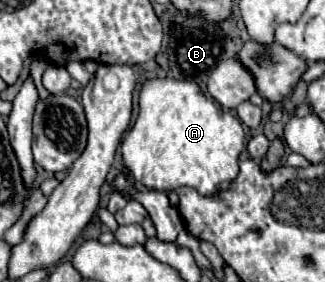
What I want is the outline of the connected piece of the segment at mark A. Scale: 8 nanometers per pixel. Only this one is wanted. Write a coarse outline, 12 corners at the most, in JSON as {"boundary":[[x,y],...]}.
{"boundary":[[151,79],[123,139],[147,189],[217,197],[241,121],[191,81]]}

